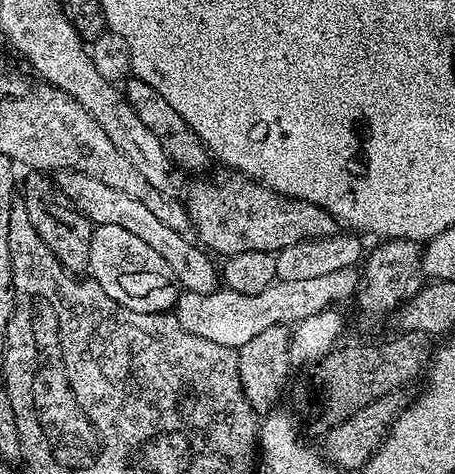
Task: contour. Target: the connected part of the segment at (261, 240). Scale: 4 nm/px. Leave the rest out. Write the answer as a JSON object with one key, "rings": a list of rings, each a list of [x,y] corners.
{"rings":[[[227,174],[231,176],[223,176],[220,180],[203,180],[207,178],[199,178],[195,185],[187,192],[187,200],[185,199],[185,207],[187,210],[187,216],[191,219],[191,227],[194,235],[197,237],[198,243],[202,245],[204,249],[210,250],[212,253],[220,252],[220,257],[226,258],[233,254],[241,254],[245,250],[261,250],[262,252],[276,253],[279,249],[285,246],[293,246],[297,242],[305,242],[306,240],[320,240],[323,236],[333,236],[337,232],[337,222],[333,217],[328,214],[321,206],[313,206],[309,202],[304,200],[297,200],[290,196],[280,196],[278,192],[274,192],[271,188],[266,188],[265,185],[260,184],[258,180],[252,180],[242,174]]]}

